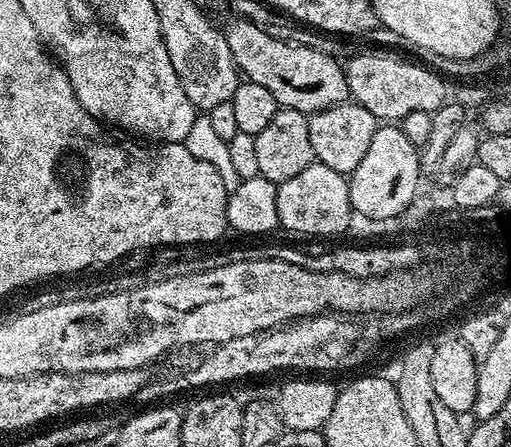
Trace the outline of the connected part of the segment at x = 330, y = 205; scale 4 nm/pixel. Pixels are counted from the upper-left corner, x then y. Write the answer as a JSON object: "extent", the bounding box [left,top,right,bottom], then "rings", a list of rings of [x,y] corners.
{"extent":[277,163,354,237],"rings":[[[319,163],[298,171],[294,179],[286,179],[277,184],[279,228],[292,233],[305,233],[308,237],[332,237],[340,233],[354,218],[350,203],[348,177]]]}

